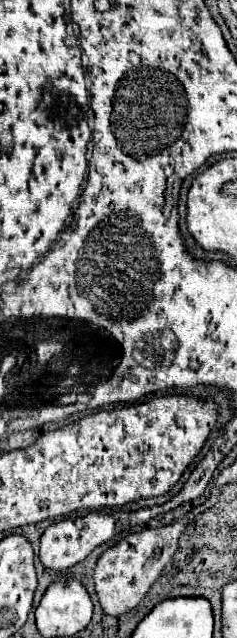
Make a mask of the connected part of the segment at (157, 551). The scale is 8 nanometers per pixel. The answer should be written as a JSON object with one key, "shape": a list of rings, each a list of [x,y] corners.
{"shape":[[[180,519],[176,523],[170,523],[170,525],[164,525],[158,529],[144,529],[140,533],[132,533],[100,555],[100,559],[96,561],[92,579],[94,579],[98,601],[104,609],[104,613],[118,617],[118,615],[134,609],[144,599],[144,595],[148,593],[152,583],[160,577],[162,569],[172,559],[172,555],[176,551],[176,543],[178,543],[180,535],[184,533],[186,525],[188,525],[188,519]]]}

